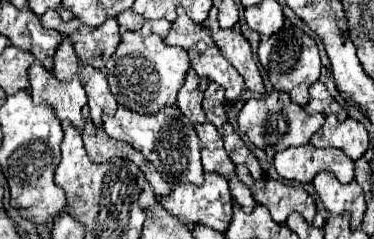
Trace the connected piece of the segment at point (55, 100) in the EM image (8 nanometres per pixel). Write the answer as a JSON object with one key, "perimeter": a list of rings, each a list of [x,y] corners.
{"perimeter":[[[36,62],[30,72],[30,94],[34,104],[50,106],[62,124],[72,124],[76,130],[84,128],[82,108],[86,106],[86,92],[78,80],[70,84],[60,84],[52,72],[44,72],[44,68]]]}

